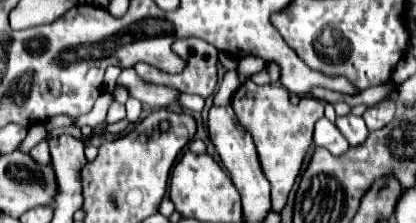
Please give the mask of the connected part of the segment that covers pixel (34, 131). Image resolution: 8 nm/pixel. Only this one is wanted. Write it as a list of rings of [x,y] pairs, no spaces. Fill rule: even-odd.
[[[42,123],[32,125],[32,127],[28,129],[26,141],[20,143],[20,151],[22,151],[22,153],[28,153],[28,151],[30,151],[34,145],[38,145],[42,139],[46,139],[46,127],[44,127]]]

